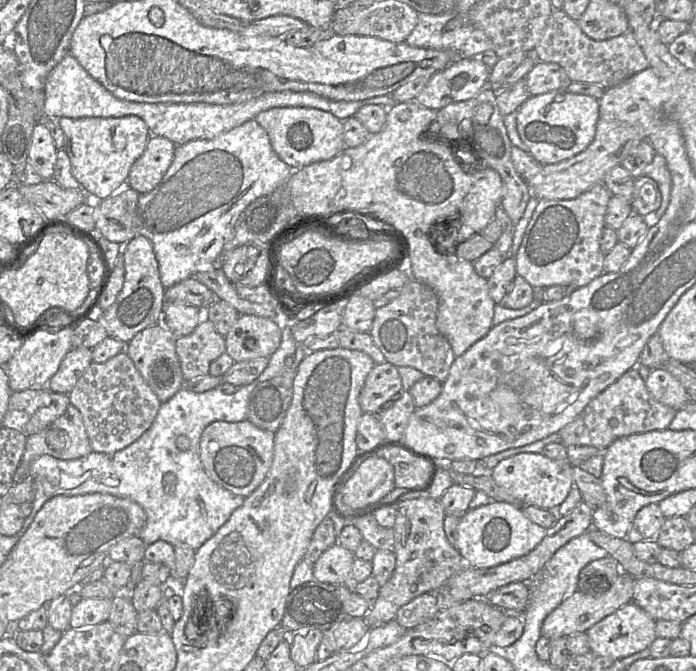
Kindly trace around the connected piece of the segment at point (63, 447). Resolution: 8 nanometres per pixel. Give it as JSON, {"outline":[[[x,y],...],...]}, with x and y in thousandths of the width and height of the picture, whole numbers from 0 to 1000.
{"outline":[[[101,601],[95,614],[69,638],[39,650],[37,668],[20,706],[20,718],[42,708],[45,690],[60,678],[69,677],[88,686],[106,686],[132,672],[118,618]]]}

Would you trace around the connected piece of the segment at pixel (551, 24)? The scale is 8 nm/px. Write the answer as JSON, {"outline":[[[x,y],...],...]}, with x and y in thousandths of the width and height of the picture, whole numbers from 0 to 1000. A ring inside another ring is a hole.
{"outline":[[[795,13],[780,54],[766,75],[766,82],[772,91],[806,98],[819,122],[859,125],[868,133],[884,128],[932,100],[907,46],[871,60],[853,60],[838,49],[830,34],[807,13]]]}

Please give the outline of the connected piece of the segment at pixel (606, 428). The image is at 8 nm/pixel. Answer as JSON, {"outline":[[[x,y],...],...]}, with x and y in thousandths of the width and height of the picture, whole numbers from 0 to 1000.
{"outline":[[[908,547],[855,590],[823,627],[802,642],[802,647],[805,659],[813,666],[853,665],[866,675],[868,683],[868,671],[882,656],[912,645],[955,639],[971,614],[934,587],[928,569],[915,550]]]}

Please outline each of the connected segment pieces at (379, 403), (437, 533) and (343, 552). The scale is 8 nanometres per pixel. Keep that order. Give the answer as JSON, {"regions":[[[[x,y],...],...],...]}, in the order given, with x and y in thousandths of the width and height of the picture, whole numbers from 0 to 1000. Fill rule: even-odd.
{"regions":[[[[559,539],[539,544],[530,554],[516,587],[522,615],[542,617],[578,583],[572,548]]],[[[588,742],[565,756],[570,756],[565,784],[569,844],[557,867],[546,875],[543,890],[533,899],[532,909],[522,920],[532,936],[566,924],[572,909],[601,888],[629,882],[644,863],[670,842],[658,820],[641,800],[638,791],[641,766],[631,744]]],[[[481,809],[451,838],[451,861],[464,869],[503,870],[509,824]]]]}

